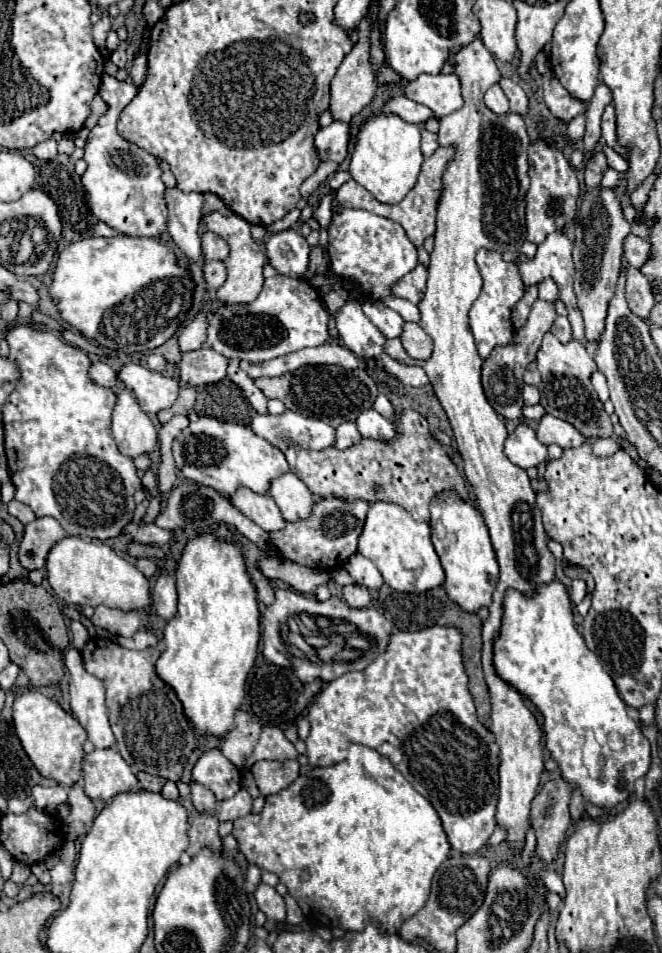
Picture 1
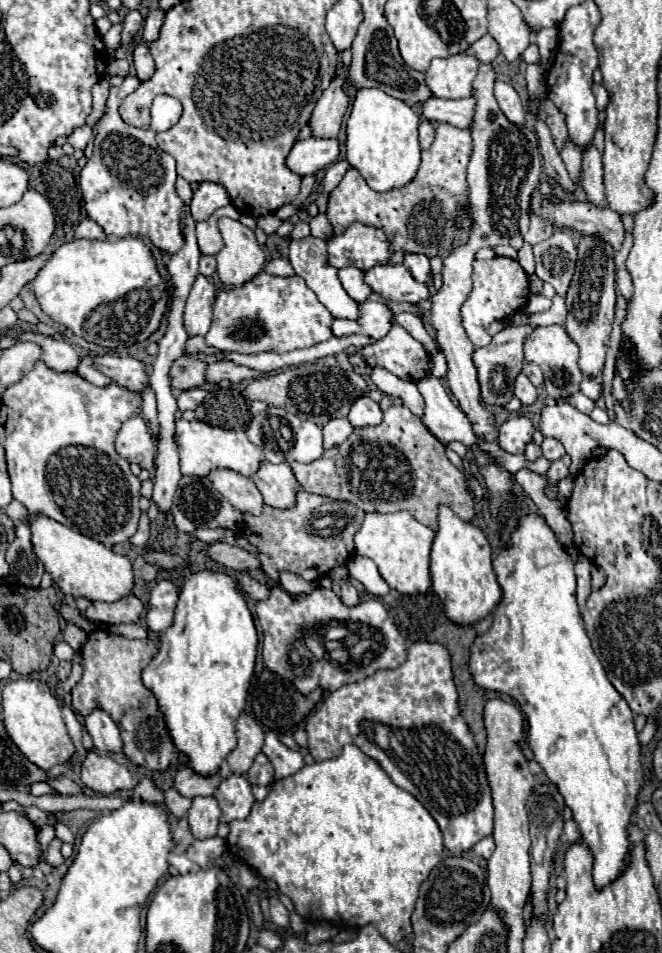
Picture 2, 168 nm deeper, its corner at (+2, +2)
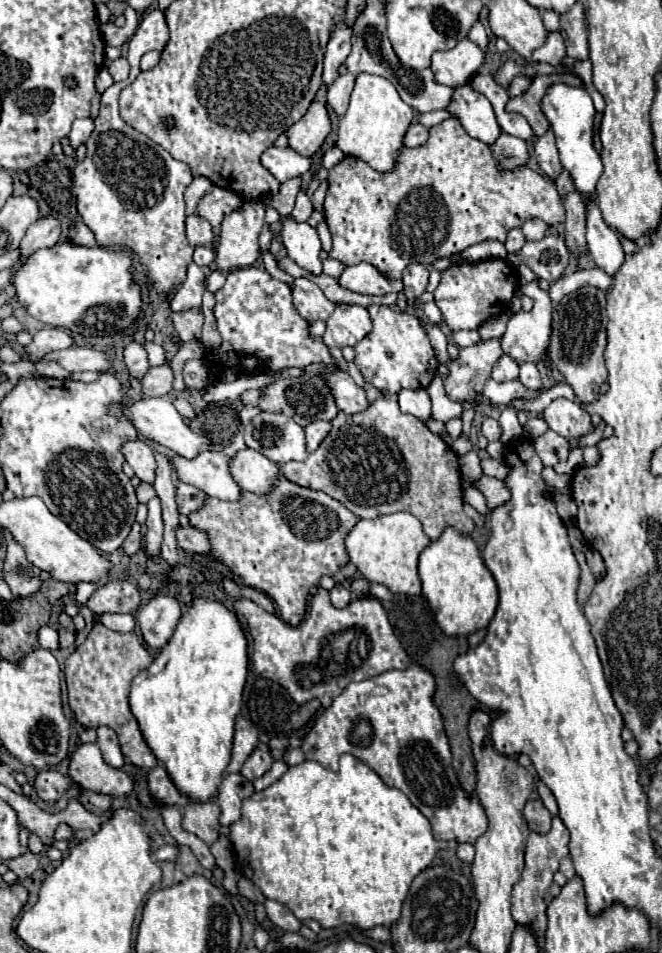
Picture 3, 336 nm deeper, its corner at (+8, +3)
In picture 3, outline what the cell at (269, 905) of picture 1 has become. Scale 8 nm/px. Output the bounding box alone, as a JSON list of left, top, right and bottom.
[264,899,302,933]

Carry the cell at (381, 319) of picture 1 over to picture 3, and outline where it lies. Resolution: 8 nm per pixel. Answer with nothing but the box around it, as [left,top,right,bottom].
[324,305,372,347]

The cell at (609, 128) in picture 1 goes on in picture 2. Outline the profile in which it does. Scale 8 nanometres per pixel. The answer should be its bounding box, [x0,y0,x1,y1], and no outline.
[592,84,608,112]

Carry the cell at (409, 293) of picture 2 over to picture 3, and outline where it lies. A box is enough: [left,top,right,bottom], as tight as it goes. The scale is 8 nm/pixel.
[338,263,402,295]

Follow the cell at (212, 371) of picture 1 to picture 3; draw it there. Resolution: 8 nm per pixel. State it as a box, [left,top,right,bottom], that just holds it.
[140,365,172,397]

